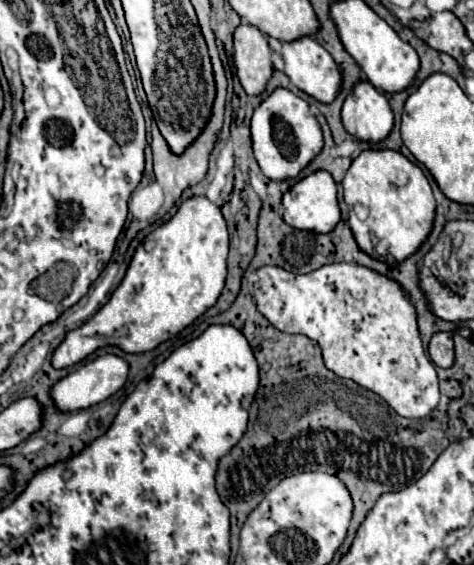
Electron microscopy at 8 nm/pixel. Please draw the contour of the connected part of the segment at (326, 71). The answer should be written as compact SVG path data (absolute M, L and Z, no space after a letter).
M305 35L305 37L299 37L295 41L283 43L281 57L285 61L285 75L291 79L291 83L295 87L299 87L301 91L315 97L321 103L331 103L335 99L335 95L341 87L341 73L333 61L333 57L325 51L325 47L321 47L315 41L315 37Z

